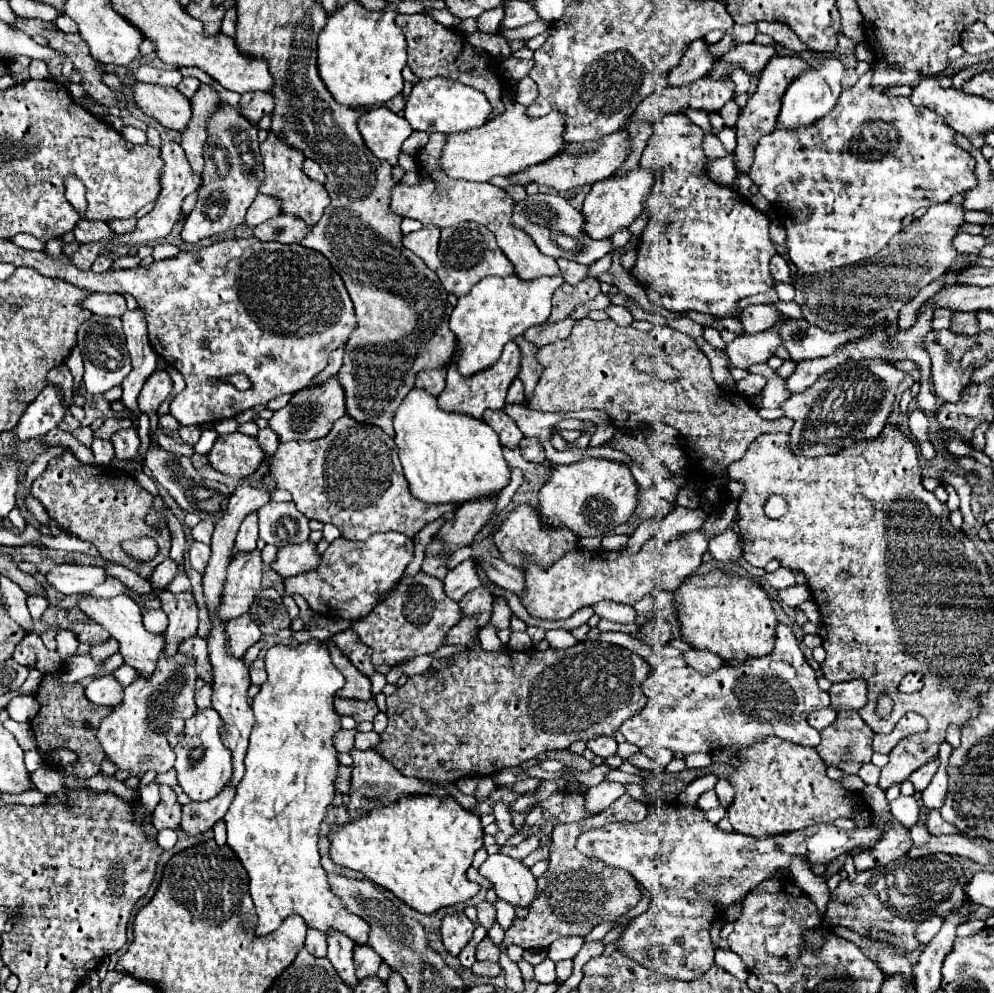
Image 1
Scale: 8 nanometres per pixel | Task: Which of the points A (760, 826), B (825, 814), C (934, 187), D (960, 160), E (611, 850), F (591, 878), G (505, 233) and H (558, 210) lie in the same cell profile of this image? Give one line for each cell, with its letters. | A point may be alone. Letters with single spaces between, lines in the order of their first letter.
A B
C D
E
F
G
H

